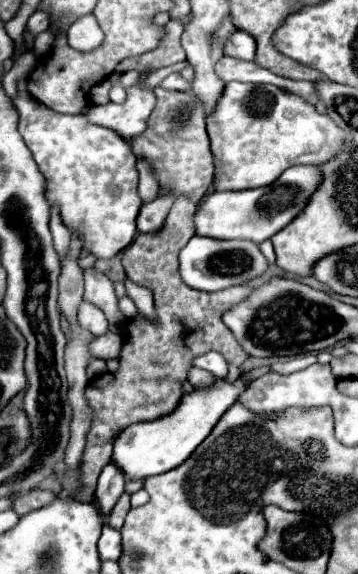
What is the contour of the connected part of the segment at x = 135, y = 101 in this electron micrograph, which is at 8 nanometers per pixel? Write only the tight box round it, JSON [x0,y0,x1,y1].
[84,82,156,142]

